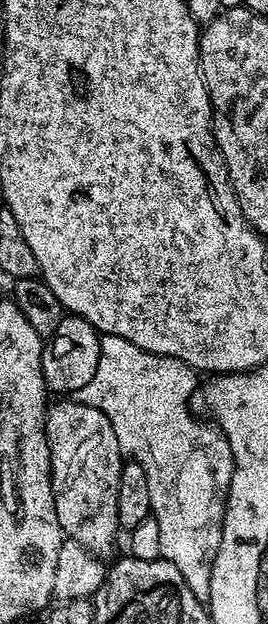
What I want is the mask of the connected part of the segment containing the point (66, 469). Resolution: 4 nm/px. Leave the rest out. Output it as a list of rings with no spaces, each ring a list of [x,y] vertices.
[[[57,401],[45,416],[45,436],[51,457],[49,479],[53,483],[55,513],[62,532],[92,555],[106,557],[112,553],[121,531],[117,486],[123,456],[111,421],[86,403]]]

